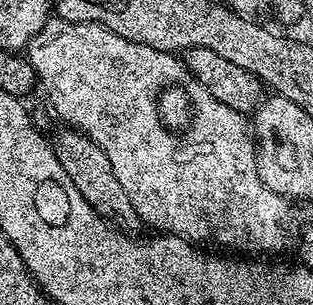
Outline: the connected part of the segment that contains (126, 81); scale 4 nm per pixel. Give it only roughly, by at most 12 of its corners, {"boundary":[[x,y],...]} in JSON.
{"boundary":[[49,19],[25,57],[144,226],[279,253],[248,118],[176,54]]}

